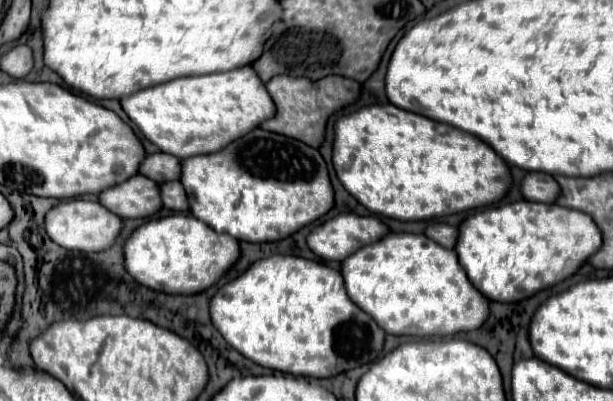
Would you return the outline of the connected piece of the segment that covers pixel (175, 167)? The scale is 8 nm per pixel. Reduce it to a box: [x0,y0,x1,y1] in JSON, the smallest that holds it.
[140,153,182,183]

